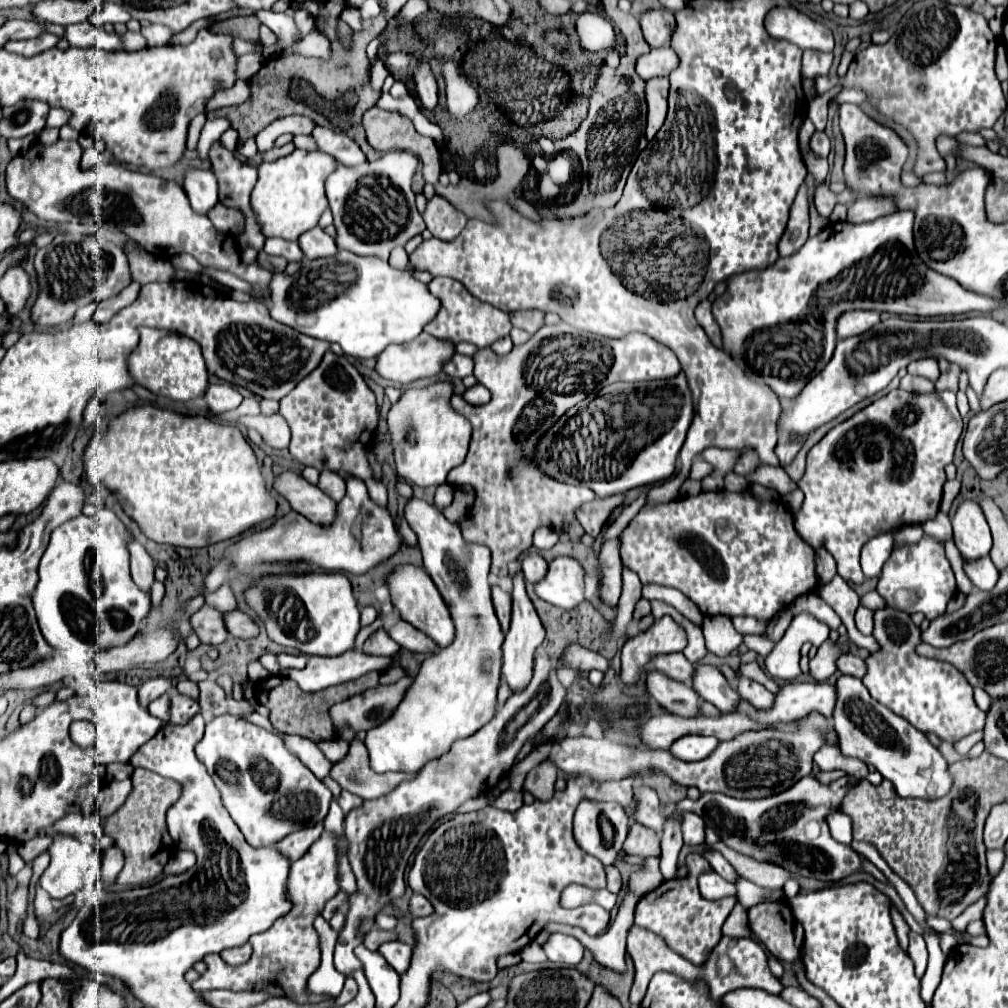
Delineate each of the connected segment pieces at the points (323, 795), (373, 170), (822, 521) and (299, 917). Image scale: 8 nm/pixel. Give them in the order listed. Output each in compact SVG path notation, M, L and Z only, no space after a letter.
M220 715L214 717L210 723L206 723L206 733L204 739L196 745L196 755L206 765L210 777L214 779L218 791L222 793L224 807L228 809L230 817L234 819L244 839L252 847L276 845L278 841L282 841L286 835L292 833L292 827L312 827L324 821L328 813L332 799L330 789L320 779L314 777L314 773L298 759L298 755L286 749L284 741L278 735L258 725L252 725L240 717Z
M390 151L374 163L364 163L362 167L340 165L326 181L326 197L334 215L334 225L338 231L336 245L340 249L374 255L388 261L390 251L396 245L406 245L408 239L420 235L426 225L416 209L416 197L412 191L412 177L418 167L418 157L406 151Z
M904 389L890 391L828 431L808 453L806 473L798 483L804 493L804 503L794 517L794 527L814 551L824 547L836 559L838 575L848 583L864 583L860 549L866 541L892 527L922 525L938 513L942 485L946 483L944 467L954 461L954 447L962 433L962 419L956 409L954 391L932 393L930 405L910 403L914 397L916 393Z
M330 831L322 833L322 839L306 851L306 855L292 863L290 867L290 899L294 899L294 911L278 919L268 931L252 935L250 945L254 953L248 963L242 967L226 965L220 955L210 953L204 957L208 965L206 973L192 983L196 993L206 993L214 989L228 989L228 991L254 991L264 989L272 997L290 997L298 1003L318 1003L326 997L312 997L306 993L308 977L320 965L320 949L318 949L318 933L312 927L312 921L322 911L322 903L332 899L340 891L340 873L338 873L338 849L346 847L346 839L334 835Z

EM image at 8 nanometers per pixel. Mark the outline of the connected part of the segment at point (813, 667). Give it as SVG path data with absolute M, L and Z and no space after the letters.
M828 639L826 643L822 643L818 647L818 653L814 655L814 659L810 659L810 675L816 681L830 679L838 671L836 669L836 659L840 655L846 655L846 653L850 653L850 645Z

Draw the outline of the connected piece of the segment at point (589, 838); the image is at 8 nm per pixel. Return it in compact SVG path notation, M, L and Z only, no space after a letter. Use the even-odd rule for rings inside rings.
M582 801L574 815L574 837L580 847L602 861L604 867L612 867L620 861L622 843L626 841L626 833L630 831L630 821L618 803L590 803ZM600 821L610 821L614 829L612 843L604 843Z

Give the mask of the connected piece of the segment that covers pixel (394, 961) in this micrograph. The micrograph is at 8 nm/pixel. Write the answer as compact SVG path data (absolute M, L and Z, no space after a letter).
M390 941L390 943L382 945L378 951L382 953L382 957L384 957L400 975L404 975L406 969L410 967L412 949L410 949L406 943L402 943L402 941Z

